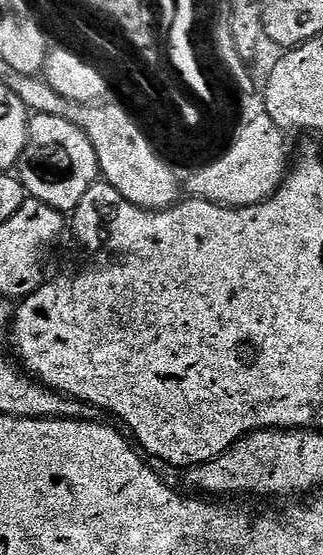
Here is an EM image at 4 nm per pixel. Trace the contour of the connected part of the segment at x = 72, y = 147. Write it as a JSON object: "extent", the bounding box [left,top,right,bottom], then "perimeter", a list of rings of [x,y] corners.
{"extent":[16,114,100,214],"perimeter":[[[52,114],[30,116],[28,138],[16,165],[16,174],[33,199],[48,202],[48,206],[63,214],[73,213],[80,198],[84,198],[90,187],[100,180],[92,142],[88,142],[86,135],[75,124],[64,118],[52,118]]]}

